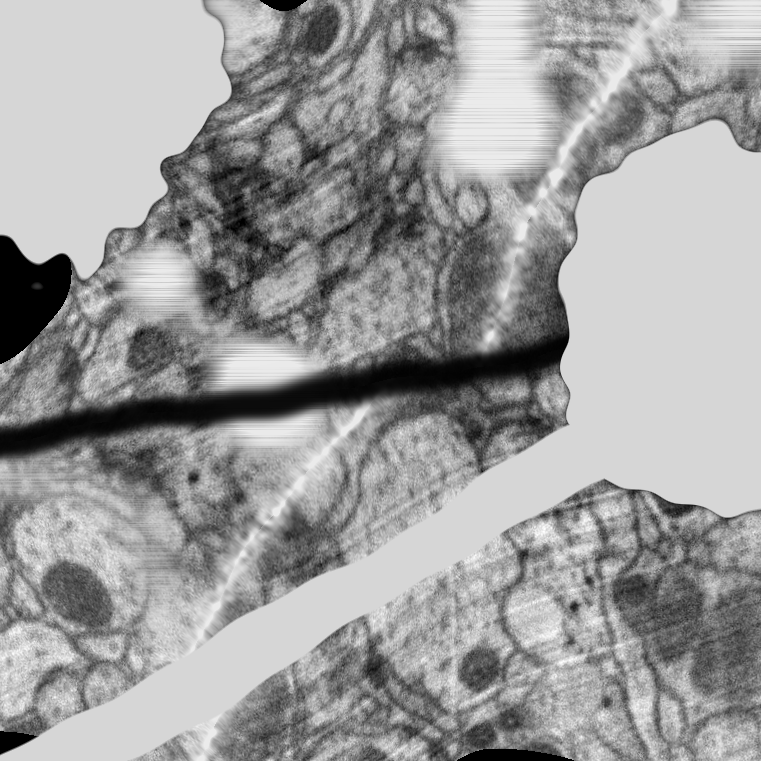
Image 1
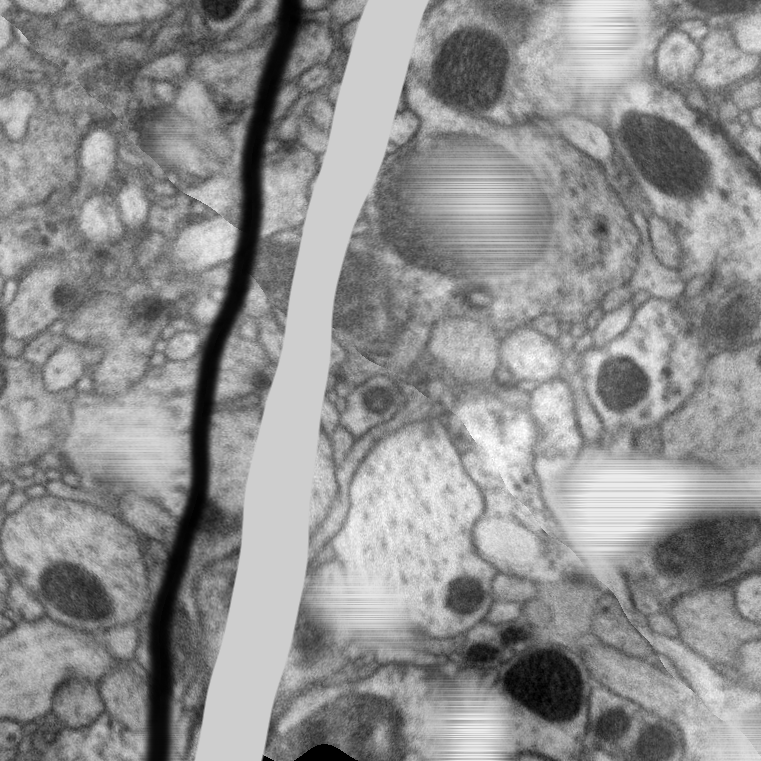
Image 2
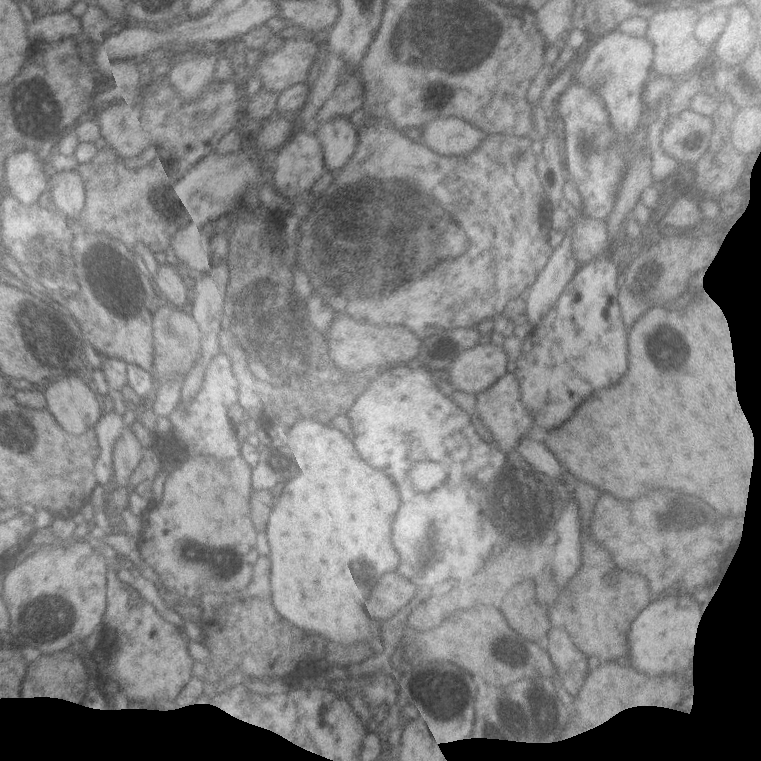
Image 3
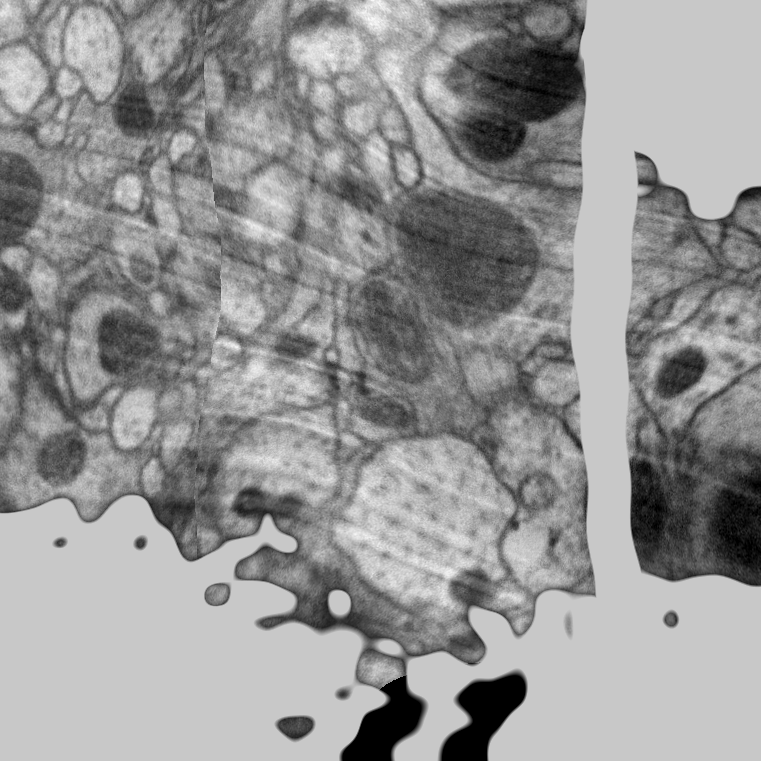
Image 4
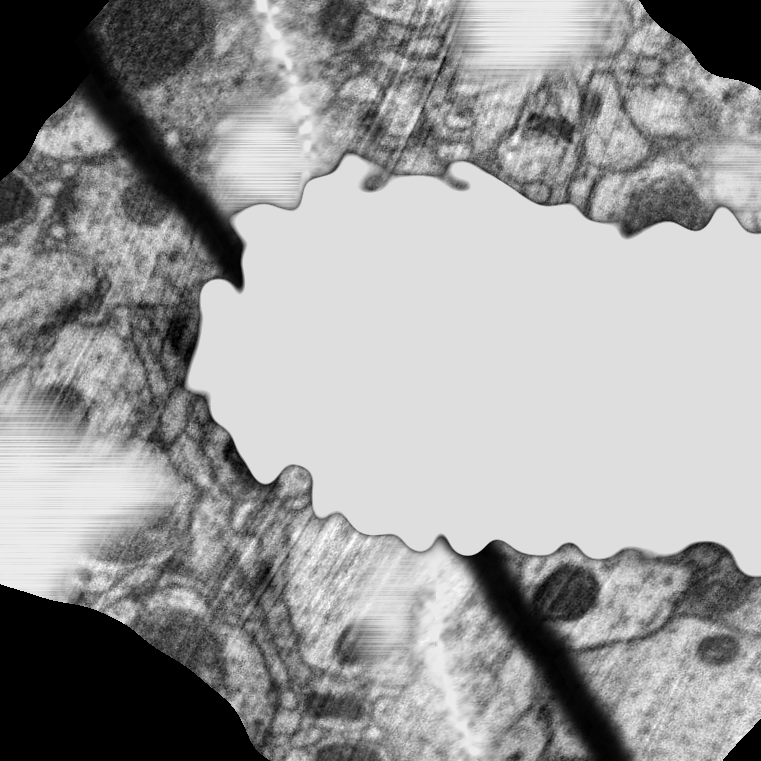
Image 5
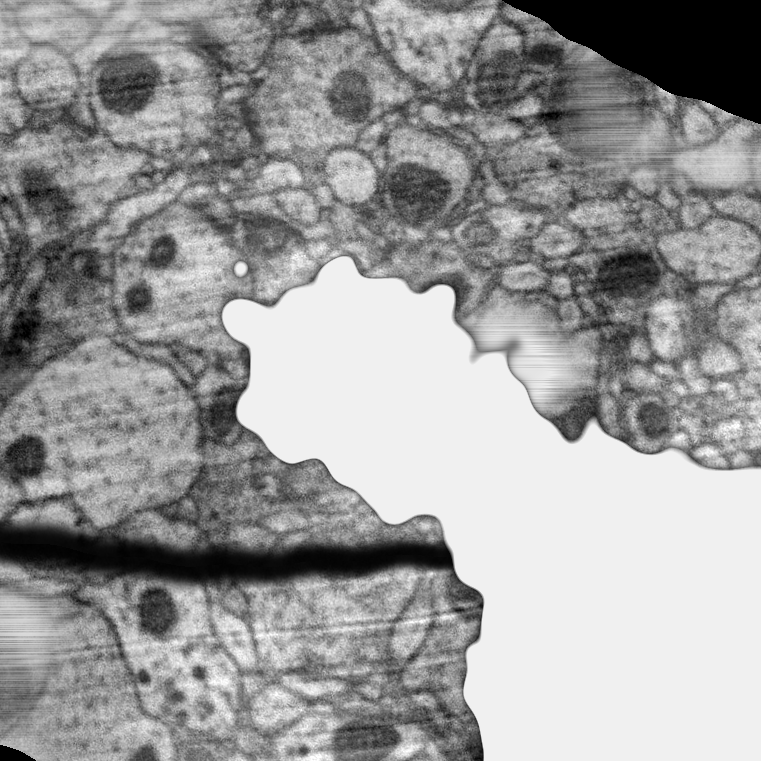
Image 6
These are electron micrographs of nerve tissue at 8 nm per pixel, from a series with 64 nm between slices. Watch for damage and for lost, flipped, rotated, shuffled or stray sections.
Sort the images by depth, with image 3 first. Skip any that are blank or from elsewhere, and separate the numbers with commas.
3, 6, 4, 5, 1, 2

